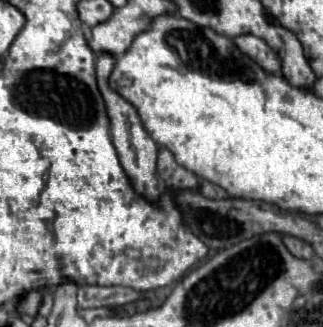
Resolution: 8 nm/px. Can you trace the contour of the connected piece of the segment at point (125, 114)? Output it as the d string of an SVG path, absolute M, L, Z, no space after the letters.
M98 53L96 55L96 77L98 77L98 87L100 87L100 93L106 101L106 109L108 109L108 117L110 117L110 131L112 131L112 143L118 151L118 157L120 157L120 163L126 171L126 175L130 177L134 189L144 195L146 199L150 201L156 201L160 197L160 183L158 183L158 177L156 177L156 155L158 155L158 145L156 141L148 135L148 131L142 127L142 121L140 121L140 115L136 111L136 107L132 103L128 103L122 95L118 95L114 89L110 89L108 85L108 77L112 73L116 65L116 57L112 53Z

